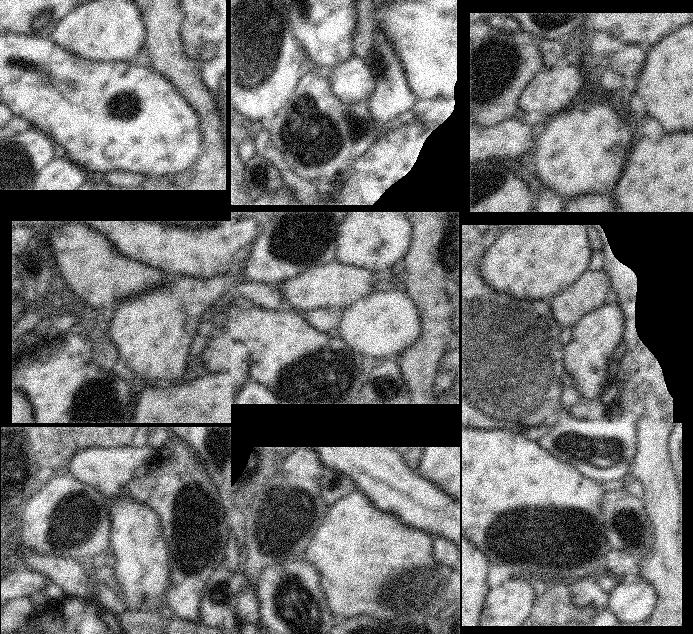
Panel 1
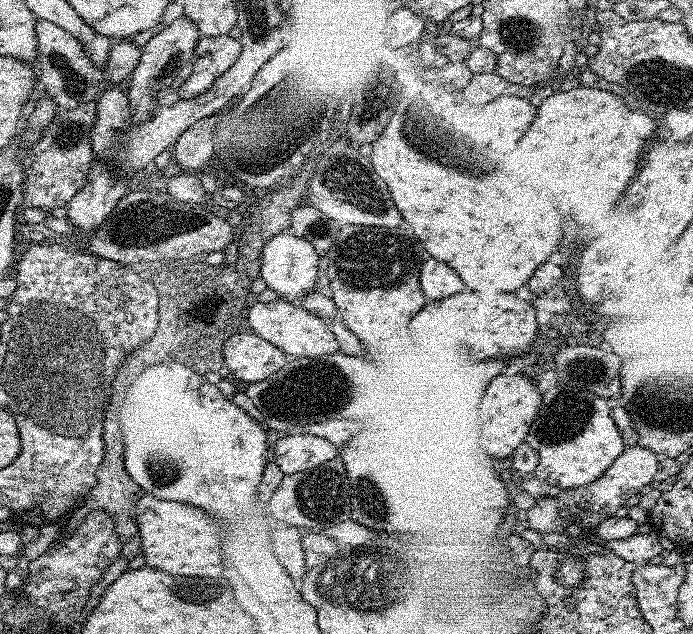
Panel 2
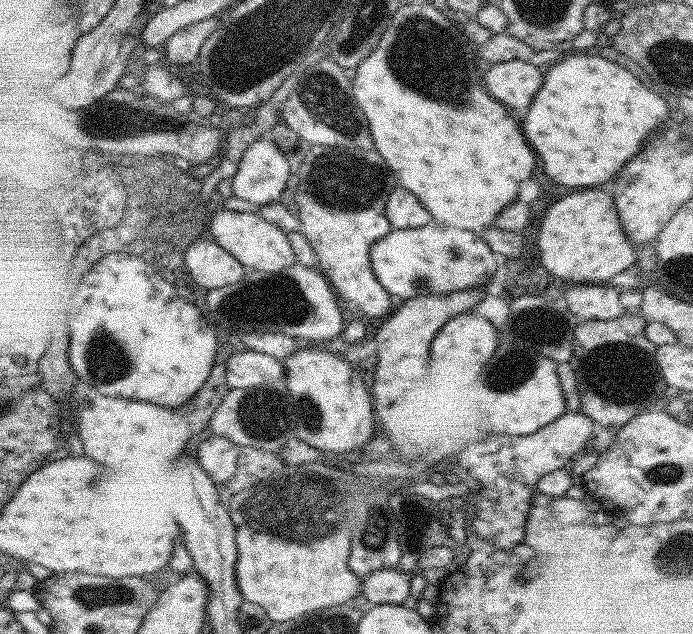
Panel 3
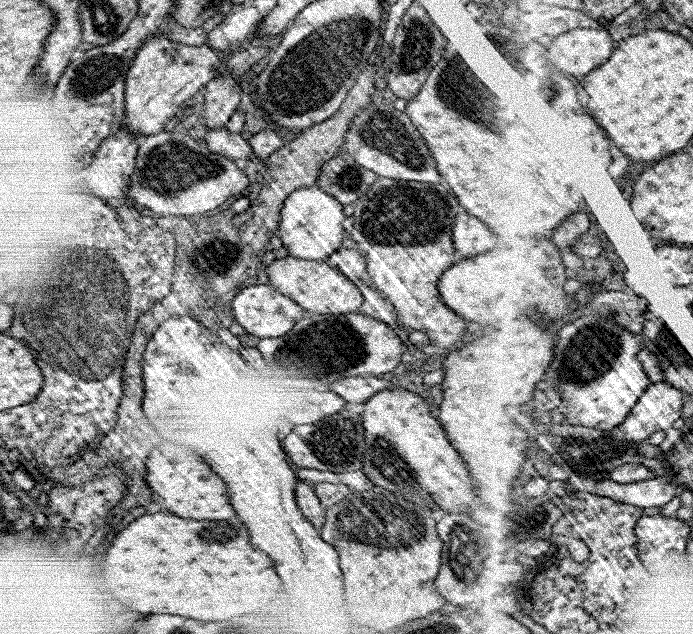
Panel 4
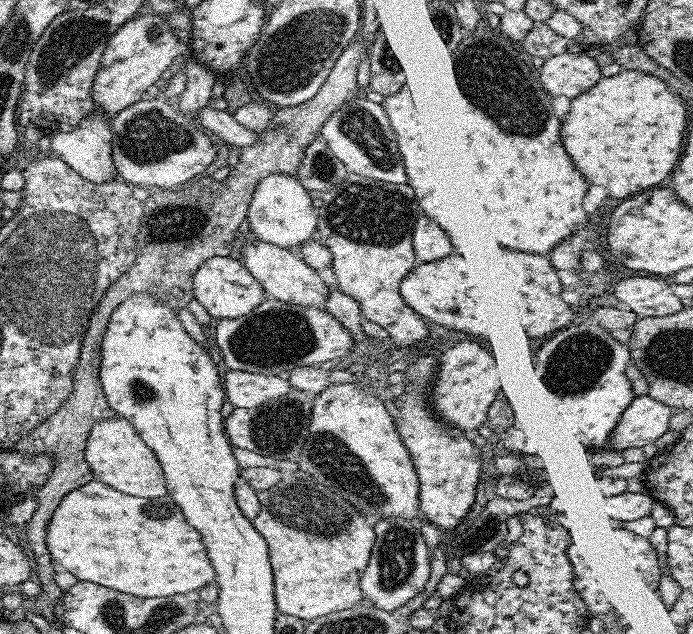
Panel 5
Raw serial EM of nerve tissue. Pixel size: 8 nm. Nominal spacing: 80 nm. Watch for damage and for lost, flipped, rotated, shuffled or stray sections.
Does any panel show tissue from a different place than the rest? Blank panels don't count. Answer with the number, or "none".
none

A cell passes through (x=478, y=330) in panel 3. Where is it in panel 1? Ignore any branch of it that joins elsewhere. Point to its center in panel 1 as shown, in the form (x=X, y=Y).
(x=153, y=333)

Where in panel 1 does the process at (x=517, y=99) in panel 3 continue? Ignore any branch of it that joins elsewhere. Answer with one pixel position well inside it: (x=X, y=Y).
(x=505, y=606)

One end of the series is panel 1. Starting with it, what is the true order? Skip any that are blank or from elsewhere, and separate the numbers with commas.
1, 5, 4, 2, 3

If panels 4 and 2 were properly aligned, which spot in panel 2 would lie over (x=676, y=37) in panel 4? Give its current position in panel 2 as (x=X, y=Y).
(x=600, y=97)

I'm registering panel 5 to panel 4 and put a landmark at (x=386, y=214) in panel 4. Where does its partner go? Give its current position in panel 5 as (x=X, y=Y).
(x=349, y=205)

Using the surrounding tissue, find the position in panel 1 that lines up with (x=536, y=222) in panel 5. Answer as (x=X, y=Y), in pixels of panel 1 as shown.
(x=683, y=69)

